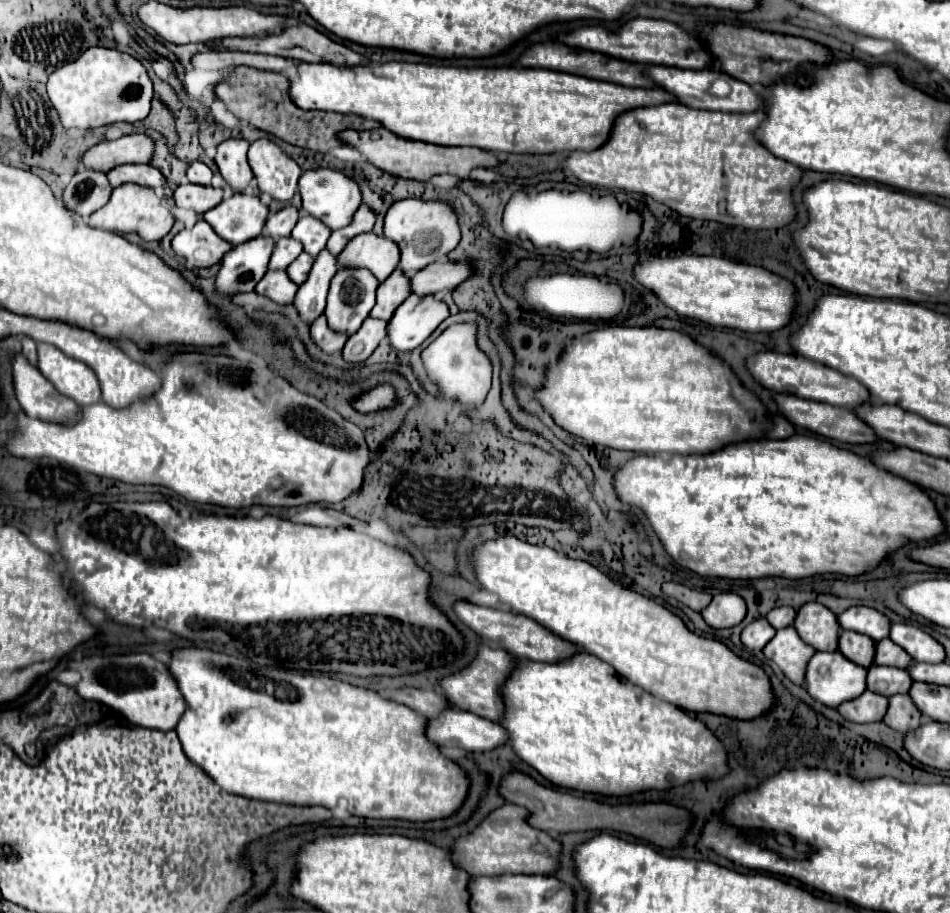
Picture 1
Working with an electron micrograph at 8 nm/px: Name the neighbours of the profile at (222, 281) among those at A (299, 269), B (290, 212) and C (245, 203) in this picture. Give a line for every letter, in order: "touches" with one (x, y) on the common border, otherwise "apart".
A: apart
B: touches (270, 236)
C: touches (248, 239)

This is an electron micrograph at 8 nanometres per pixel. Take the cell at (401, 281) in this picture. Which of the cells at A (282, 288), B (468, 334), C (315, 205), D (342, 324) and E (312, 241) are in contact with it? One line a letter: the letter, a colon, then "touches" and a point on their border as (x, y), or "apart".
A: apart
B: apart
C: apart
D: touches (375, 300)
E: apart

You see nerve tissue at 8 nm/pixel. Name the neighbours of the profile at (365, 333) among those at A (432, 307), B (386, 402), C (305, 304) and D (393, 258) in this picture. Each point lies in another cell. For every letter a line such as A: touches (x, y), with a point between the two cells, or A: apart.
A: touches (386, 330)
B: apart
C: apart
D: apart

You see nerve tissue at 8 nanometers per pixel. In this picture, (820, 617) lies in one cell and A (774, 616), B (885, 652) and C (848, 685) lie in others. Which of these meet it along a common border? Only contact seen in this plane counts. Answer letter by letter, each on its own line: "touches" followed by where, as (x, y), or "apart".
A: touches (795, 616)
B: apart
C: touches (826, 651)

